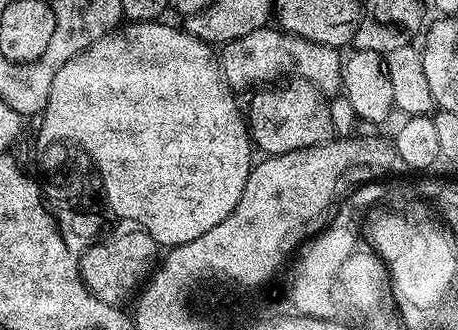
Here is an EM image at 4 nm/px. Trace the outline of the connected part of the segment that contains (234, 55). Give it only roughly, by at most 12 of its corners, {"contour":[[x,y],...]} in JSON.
{"contour":[[281,27],[221,46],[235,91],[294,76],[323,95],[342,88],[344,57]]}

